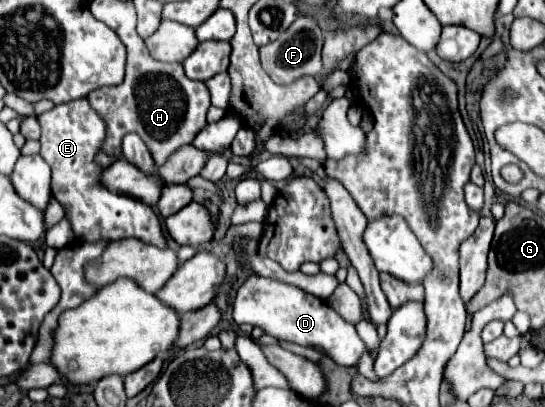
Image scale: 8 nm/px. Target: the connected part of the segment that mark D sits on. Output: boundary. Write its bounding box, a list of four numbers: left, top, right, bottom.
[234,274,368,366]

